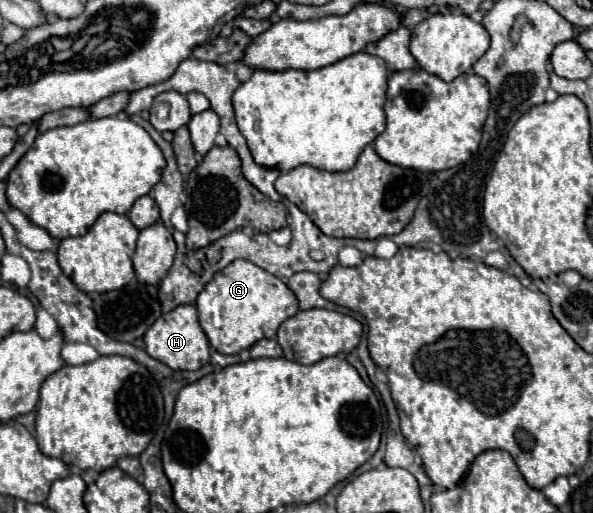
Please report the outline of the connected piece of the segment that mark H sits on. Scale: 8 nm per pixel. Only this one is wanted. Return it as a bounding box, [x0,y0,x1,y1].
[143,305,209,371]

